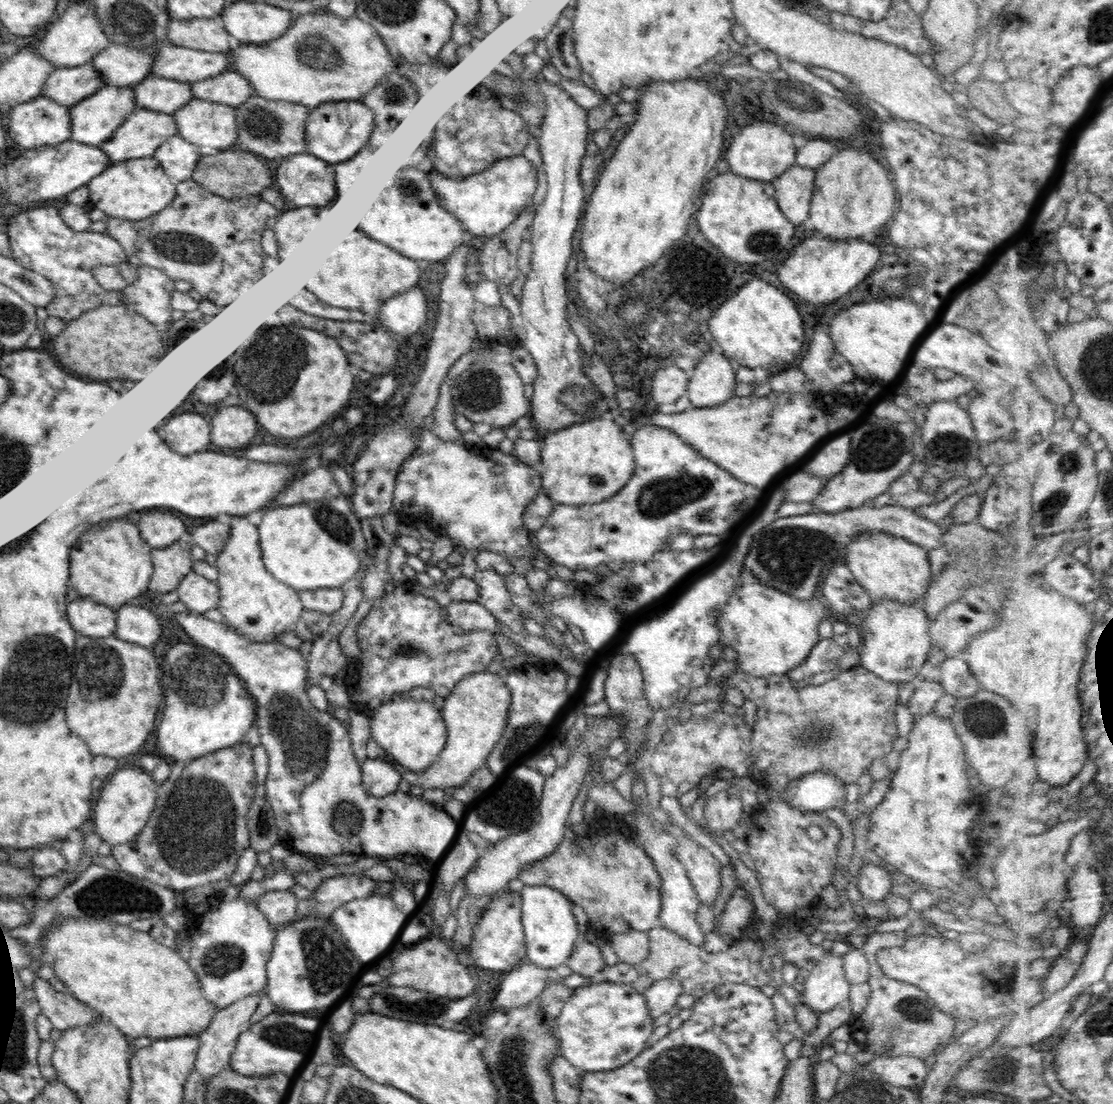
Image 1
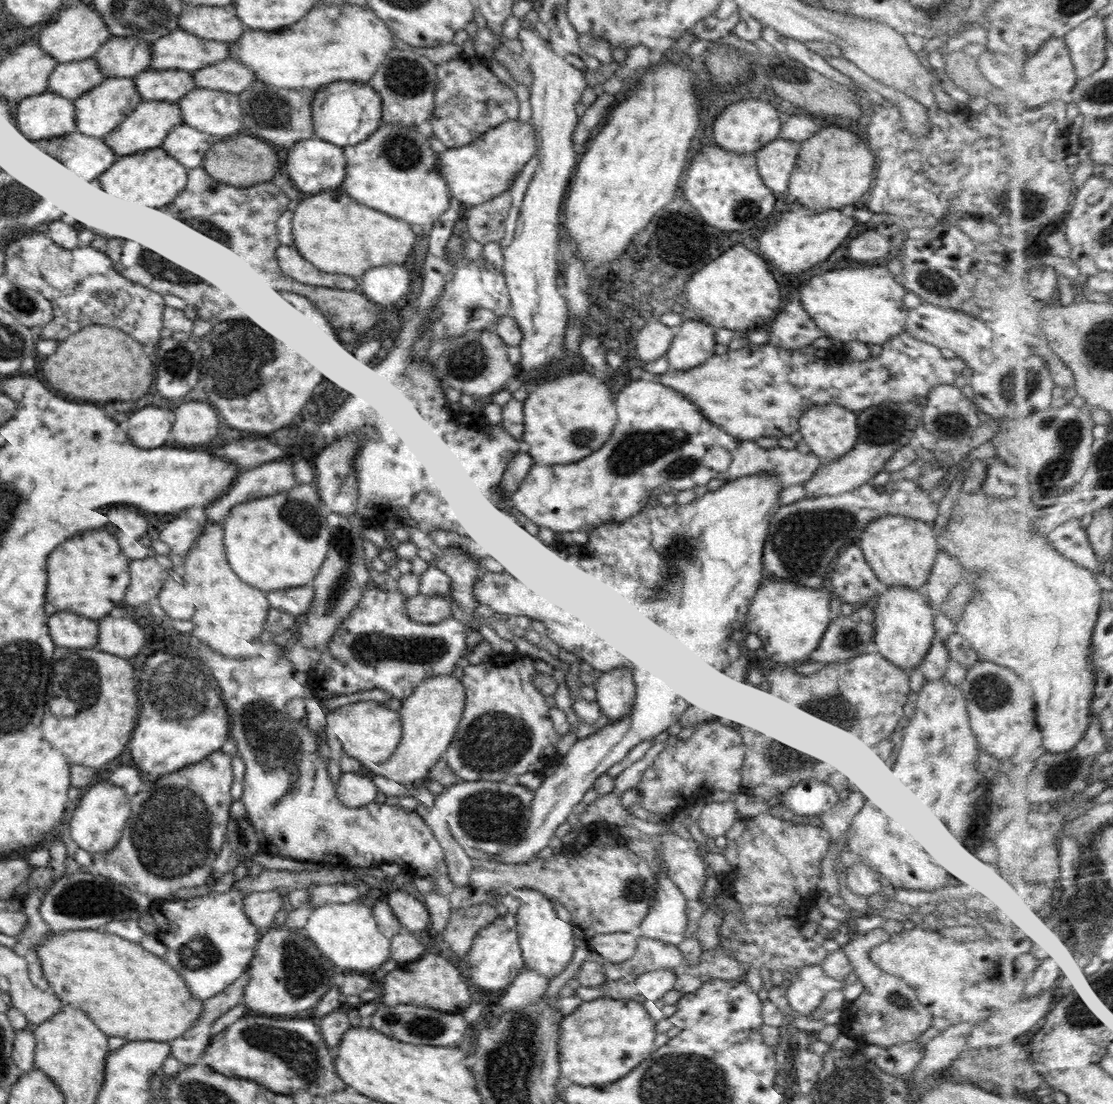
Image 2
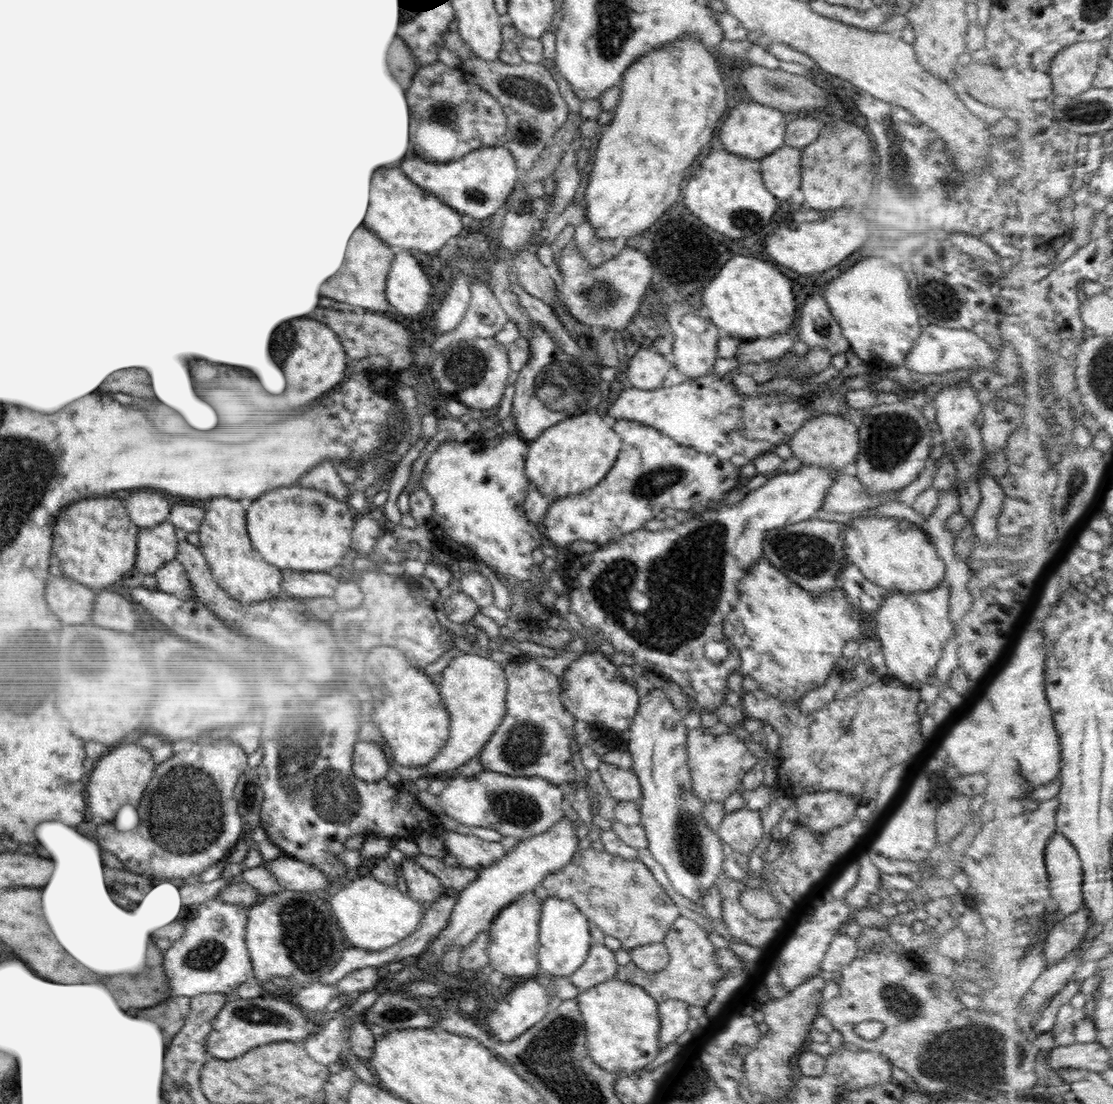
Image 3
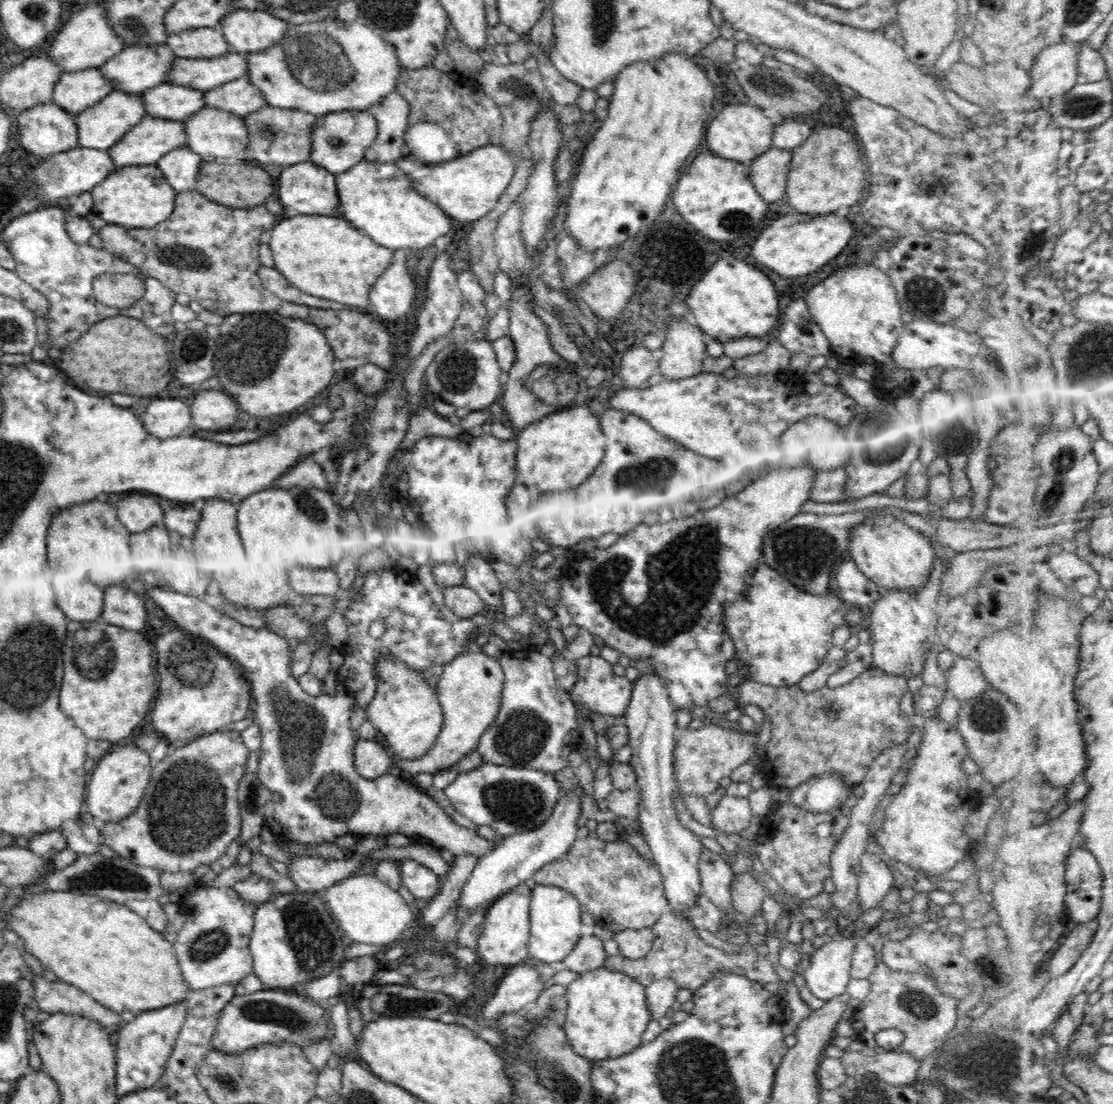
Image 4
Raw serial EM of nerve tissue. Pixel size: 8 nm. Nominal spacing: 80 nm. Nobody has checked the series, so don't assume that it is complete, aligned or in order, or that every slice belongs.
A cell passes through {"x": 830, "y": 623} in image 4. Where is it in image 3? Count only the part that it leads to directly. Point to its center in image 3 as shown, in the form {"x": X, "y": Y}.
{"x": 787, "y": 640}

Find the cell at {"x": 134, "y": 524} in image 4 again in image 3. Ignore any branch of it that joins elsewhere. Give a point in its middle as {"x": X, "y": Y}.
{"x": 148, "y": 509}

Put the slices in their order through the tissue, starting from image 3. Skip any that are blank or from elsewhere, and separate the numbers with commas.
3, 4, 1, 2

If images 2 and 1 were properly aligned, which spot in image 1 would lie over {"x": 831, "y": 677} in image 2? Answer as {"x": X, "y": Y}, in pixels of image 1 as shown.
{"x": 819, "y": 694}

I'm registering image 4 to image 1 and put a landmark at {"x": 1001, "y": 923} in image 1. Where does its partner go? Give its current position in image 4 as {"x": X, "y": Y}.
{"x": 1004, "y": 917}

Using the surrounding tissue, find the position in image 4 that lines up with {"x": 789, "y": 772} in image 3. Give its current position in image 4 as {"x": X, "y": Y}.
{"x": 778, "y": 760}

